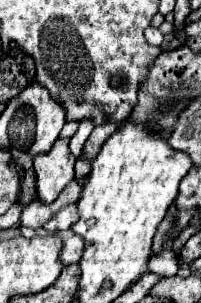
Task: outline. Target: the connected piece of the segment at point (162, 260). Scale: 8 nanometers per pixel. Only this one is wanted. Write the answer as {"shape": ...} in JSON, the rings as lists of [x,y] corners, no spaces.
{"shape":[[[168,249],[168,251],[162,251],[160,255],[152,255],[150,261],[148,261],[148,271],[158,273],[162,277],[176,275],[176,271],[178,271],[178,259],[176,259],[174,251]]]}

